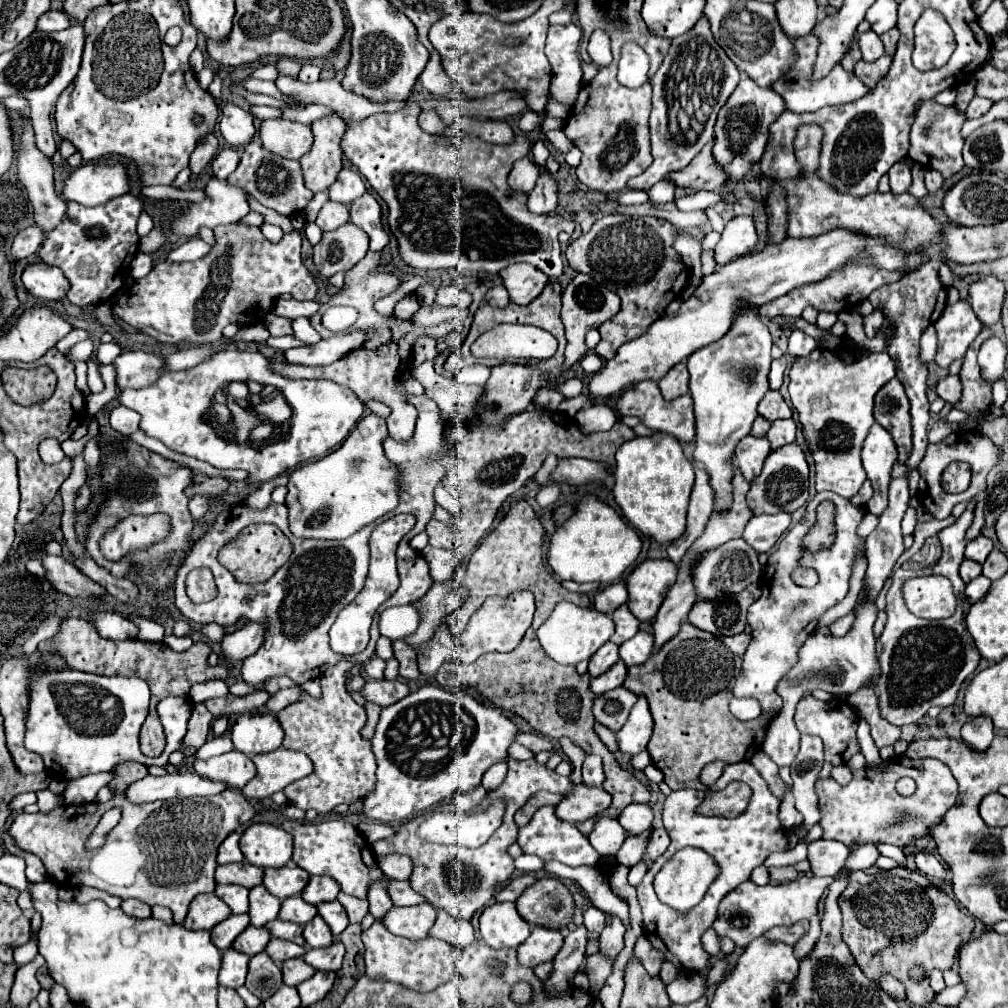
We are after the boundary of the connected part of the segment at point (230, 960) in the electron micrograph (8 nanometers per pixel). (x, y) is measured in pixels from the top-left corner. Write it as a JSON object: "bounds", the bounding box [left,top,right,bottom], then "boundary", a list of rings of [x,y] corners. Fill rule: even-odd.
{"bounds":[219,948,249,988],"boundary":[[[235,948],[223,950],[223,964],[219,972],[219,984],[227,988],[239,988],[245,984],[249,956],[237,952]]]}

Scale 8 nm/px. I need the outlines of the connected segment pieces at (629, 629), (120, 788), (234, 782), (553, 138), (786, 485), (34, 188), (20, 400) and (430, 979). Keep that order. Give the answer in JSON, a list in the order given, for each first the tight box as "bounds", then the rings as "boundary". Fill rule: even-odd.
[{"bounds":[611,604,639,644],"boundary":[[[625,604],[613,612],[613,622],[615,622],[615,632],[611,636],[611,642],[615,644],[623,644],[631,636],[635,636],[639,630],[639,620],[629,612]]]},{"bounds":[11,762,255,924],"boundary":[[[121,762],[117,764],[113,770],[113,778],[107,784],[113,792],[113,798],[105,804],[83,804],[83,806],[59,806],[47,814],[27,814],[21,812],[15,816],[13,824],[11,824],[11,838],[15,840],[15,846],[21,848],[23,852],[35,854],[45,870],[47,876],[57,882],[57,886],[65,886],[65,888],[79,888],[79,886],[91,886],[103,892],[109,892],[111,896],[117,898],[137,898],[149,906],[153,904],[161,904],[167,906],[173,912],[173,920],[177,924],[183,924],[187,910],[189,910],[189,902],[203,892],[213,892],[215,888],[215,868],[217,868],[217,848],[219,844],[231,834],[235,832],[241,824],[245,824],[247,820],[251,820],[255,816],[255,808],[243,798],[241,792],[231,792],[225,790],[217,796],[209,796],[209,798],[183,798],[183,800],[157,800],[151,804],[133,804],[127,800],[125,790],[141,780],[145,776],[145,766],[139,762]],[[113,806],[121,806],[123,816],[119,820],[119,824],[109,832],[107,842],[103,848],[95,850],[95,852],[85,852],[85,840],[91,834],[91,830],[97,826],[97,822],[101,820],[103,812],[107,812]]]},{"bounds":[193,750,255,788],"boundary":[[[232,750],[221,756],[213,756],[209,760],[195,758],[193,768],[199,776],[227,782],[229,786],[243,788],[255,776],[255,764],[247,754]]]},{"bounds":[545,130,573,154],"boundary":[[[551,130],[551,132],[547,132],[545,136],[547,136],[547,140],[555,146],[555,150],[559,150],[561,154],[567,154],[567,152],[573,148],[571,140],[569,140],[561,130]]]},{"bounds":[747,444,809,514],"boundary":[[[785,444],[765,460],[761,474],[751,482],[751,490],[747,492],[747,504],[753,514],[777,514],[777,512],[795,512],[807,504],[809,498],[809,466],[803,450],[797,444]]]},{"bounds":[17,120,67,234],"boundary":[[[25,120],[25,132],[21,136],[19,142],[19,150],[17,150],[17,168],[19,168],[19,180],[27,190],[27,198],[33,204],[33,216],[35,216],[35,224],[43,230],[43,234],[49,234],[53,228],[57,228],[65,216],[65,208],[67,204],[61,200],[61,196],[55,192],[53,188],[53,164],[51,160],[37,150],[35,146],[35,138],[33,138],[33,130],[31,130],[31,122]]]},{"bounds":[1,366,57,406],"boundary":[[[46,366],[30,370],[7,367],[1,378],[5,392],[21,406],[49,398],[57,383],[56,375]]]},{"bounds":[363,922,455,992],"boundary":[[[373,922],[371,928],[363,930],[363,944],[365,944],[365,966],[367,976],[381,976],[417,992],[429,992],[441,984],[445,984],[451,974],[455,972],[455,964],[451,960],[453,946],[439,938],[425,938],[425,940],[409,940],[401,936],[393,936],[381,922]]]}]

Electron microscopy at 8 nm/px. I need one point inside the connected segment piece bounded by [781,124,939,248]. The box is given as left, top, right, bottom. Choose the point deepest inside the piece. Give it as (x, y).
(814, 208)

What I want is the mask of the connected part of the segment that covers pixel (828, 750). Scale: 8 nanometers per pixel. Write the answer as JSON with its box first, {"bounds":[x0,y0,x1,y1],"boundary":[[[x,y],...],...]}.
{"bounds":[795,696,859,766],"boundary":[[[805,696],[799,704],[797,704],[797,712],[795,712],[795,724],[797,730],[801,734],[811,734],[811,736],[819,736],[823,740],[825,746],[825,760],[831,762],[833,766],[841,766],[845,764],[851,756],[859,754],[859,742],[855,736],[857,730],[857,720],[859,714],[849,706],[849,704],[841,704],[841,702],[821,702],[813,696]]]}

